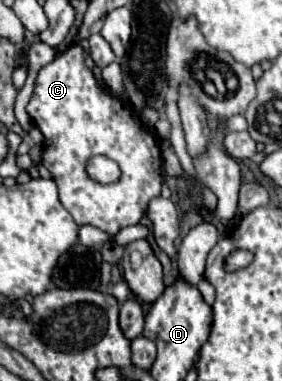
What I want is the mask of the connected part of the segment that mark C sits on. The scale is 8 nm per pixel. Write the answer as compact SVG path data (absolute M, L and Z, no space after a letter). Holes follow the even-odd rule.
M71 44L65 52L59 52L51 64L39 70L33 96L27 104L27 114L31 116L33 124L43 132L43 166L53 174L59 188L61 204L71 212L73 220L79 226L91 224L107 234L117 234L121 228L137 224L145 214L147 202L161 194L161 182L165 174L155 136L143 126L137 126L131 108L127 108L119 98L115 98L105 86L101 86L93 78L91 70L87 70L83 64L83 48L79 44ZM95 154L103 154L121 166L123 174L119 182L103 186L87 176L85 164Z

